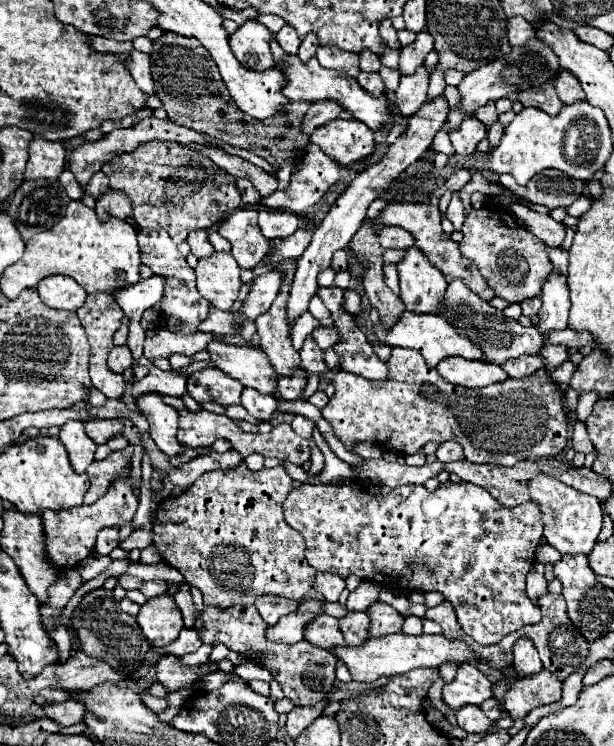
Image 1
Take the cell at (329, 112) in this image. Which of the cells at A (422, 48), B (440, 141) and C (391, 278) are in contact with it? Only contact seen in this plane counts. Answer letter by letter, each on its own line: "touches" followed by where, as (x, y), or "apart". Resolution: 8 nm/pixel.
A: apart
B: apart
C: apart

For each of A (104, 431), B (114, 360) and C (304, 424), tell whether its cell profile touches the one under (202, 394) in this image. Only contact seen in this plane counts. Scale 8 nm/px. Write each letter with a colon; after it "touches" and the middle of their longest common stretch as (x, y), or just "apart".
A: apart
B: apart
C: apart

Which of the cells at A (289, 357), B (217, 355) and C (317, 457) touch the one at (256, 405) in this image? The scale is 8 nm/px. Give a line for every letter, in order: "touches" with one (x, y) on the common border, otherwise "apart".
A: apart
B: touches (259, 391)
C: apart

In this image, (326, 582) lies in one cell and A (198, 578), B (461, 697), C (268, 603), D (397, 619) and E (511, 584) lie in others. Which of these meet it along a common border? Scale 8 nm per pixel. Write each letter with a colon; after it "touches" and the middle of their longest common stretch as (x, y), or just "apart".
A: touches (313, 580)
B: apart
C: apart
D: apart
E: touches (332, 573)

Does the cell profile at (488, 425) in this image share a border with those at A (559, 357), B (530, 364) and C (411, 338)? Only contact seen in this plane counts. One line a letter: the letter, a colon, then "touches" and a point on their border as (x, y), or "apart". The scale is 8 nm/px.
A: touches (546, 372)
B: touches (525, 376)
C: touches (417, 351)

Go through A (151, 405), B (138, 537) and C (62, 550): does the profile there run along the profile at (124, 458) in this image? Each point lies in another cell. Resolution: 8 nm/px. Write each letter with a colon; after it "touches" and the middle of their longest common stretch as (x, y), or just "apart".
A: apart
B: apart
C: touches (106, 491)

